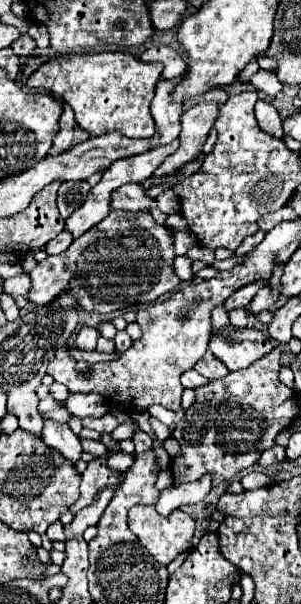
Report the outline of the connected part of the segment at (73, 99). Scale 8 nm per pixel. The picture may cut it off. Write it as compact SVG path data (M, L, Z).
M123 51L75 53L49 59L29 75L27 85L31 89L45 89L67 101L75 111L77 125L91 135L119 131L127 137L151 137L155 133L155 123L149 105L161 71L161 63L143 63Z

